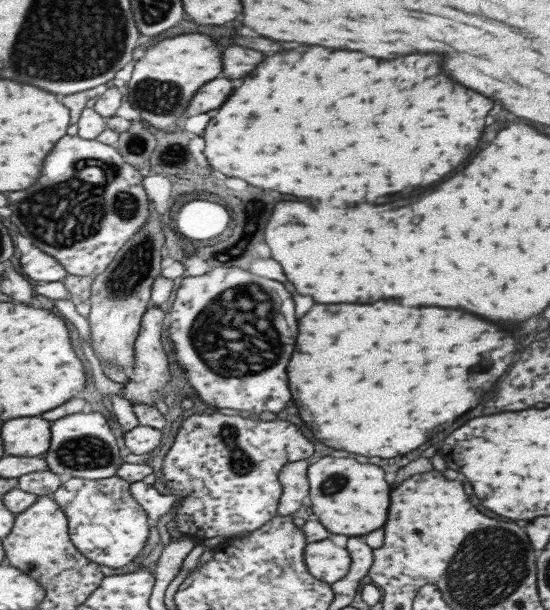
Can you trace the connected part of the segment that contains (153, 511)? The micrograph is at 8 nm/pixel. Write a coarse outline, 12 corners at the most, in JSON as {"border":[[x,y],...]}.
{"border":[[142,480],[129,483],[132,499],[150,526],[175,505],[174,493],[160,494]]}

